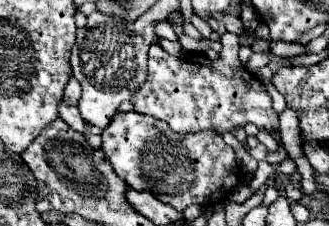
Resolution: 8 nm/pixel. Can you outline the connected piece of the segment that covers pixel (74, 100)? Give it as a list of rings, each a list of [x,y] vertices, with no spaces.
[[[70,77],[68,85],[64,89],[64,101],[68,105],[78,105],[78,99],[80,99],[80,85],[78,85],[78,81],[74,77]]]

